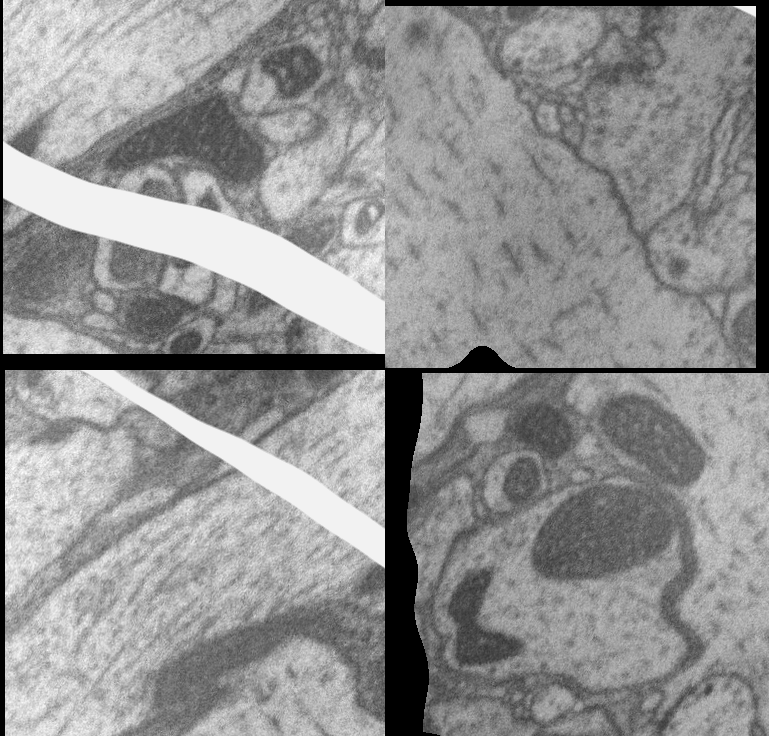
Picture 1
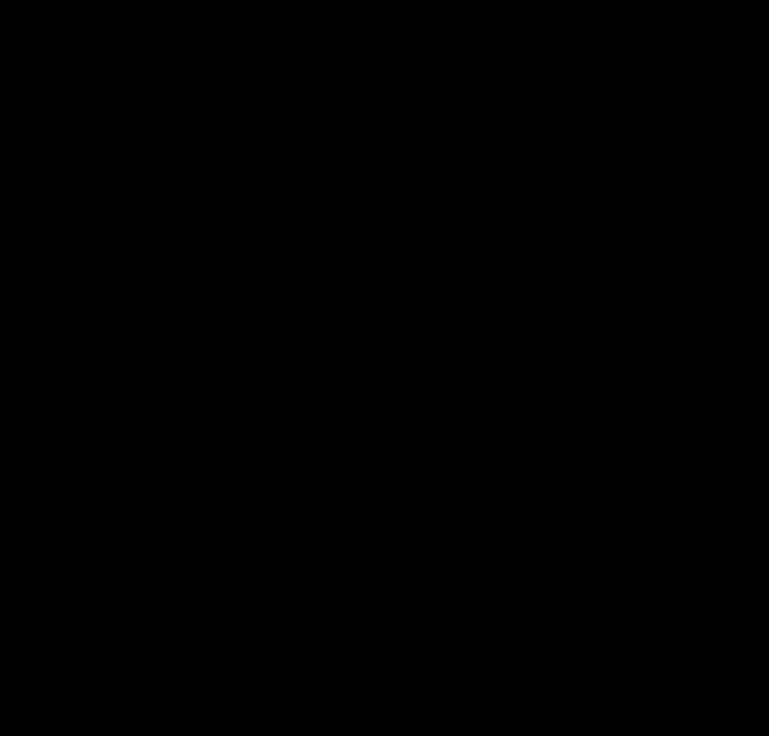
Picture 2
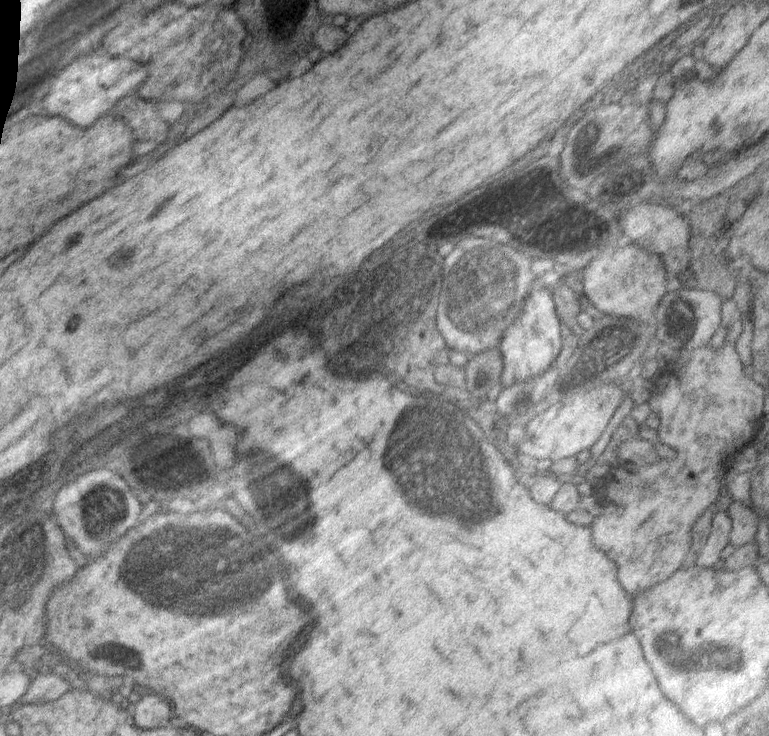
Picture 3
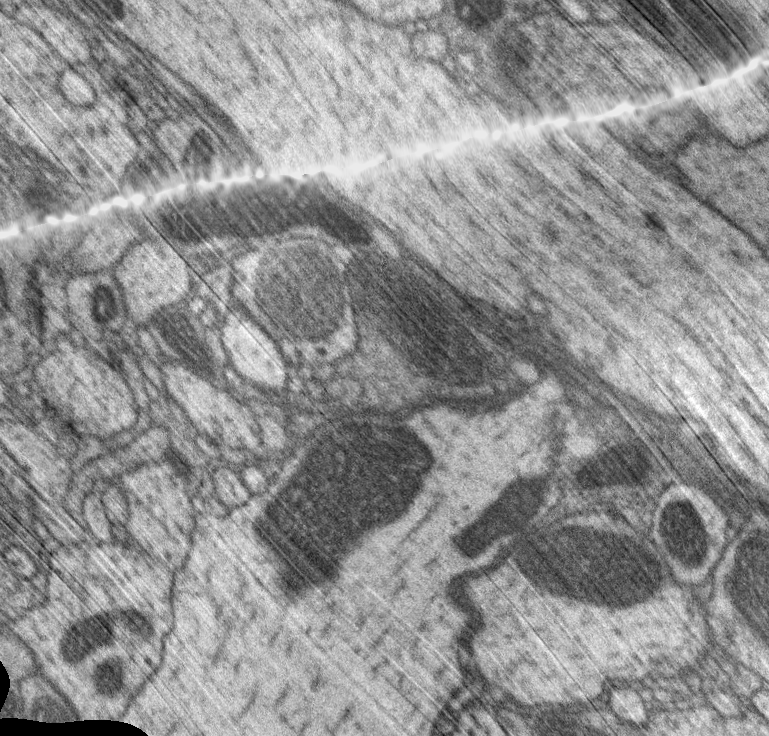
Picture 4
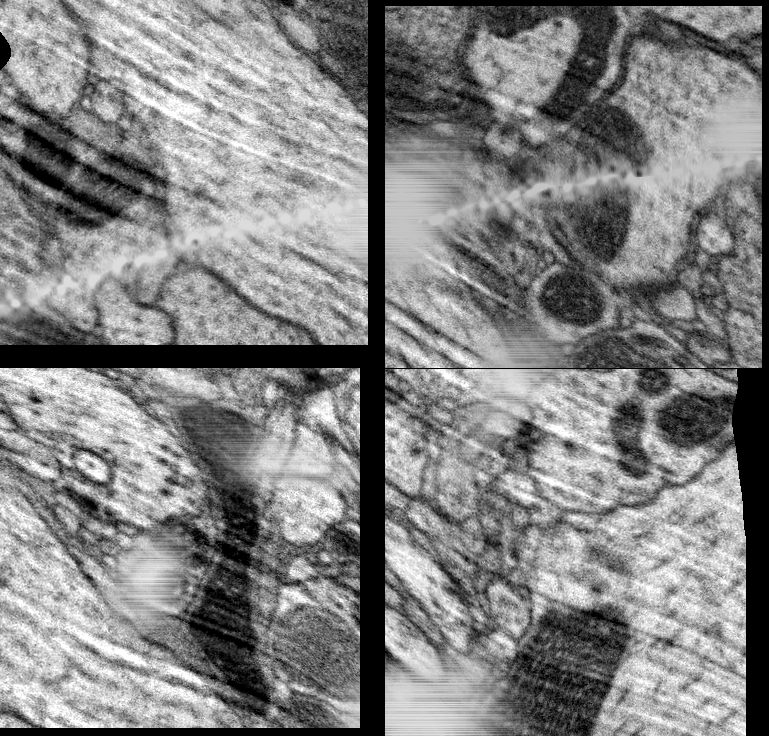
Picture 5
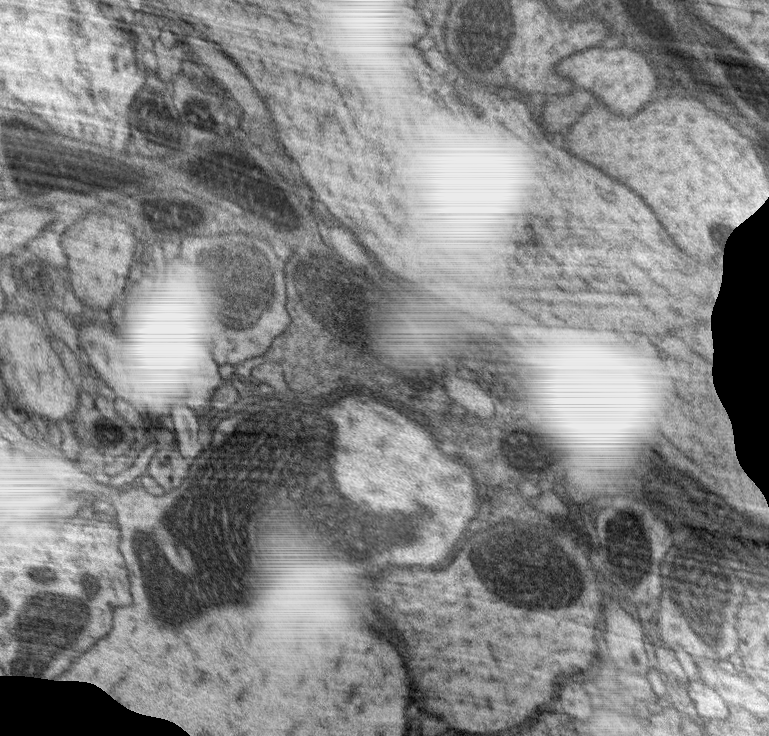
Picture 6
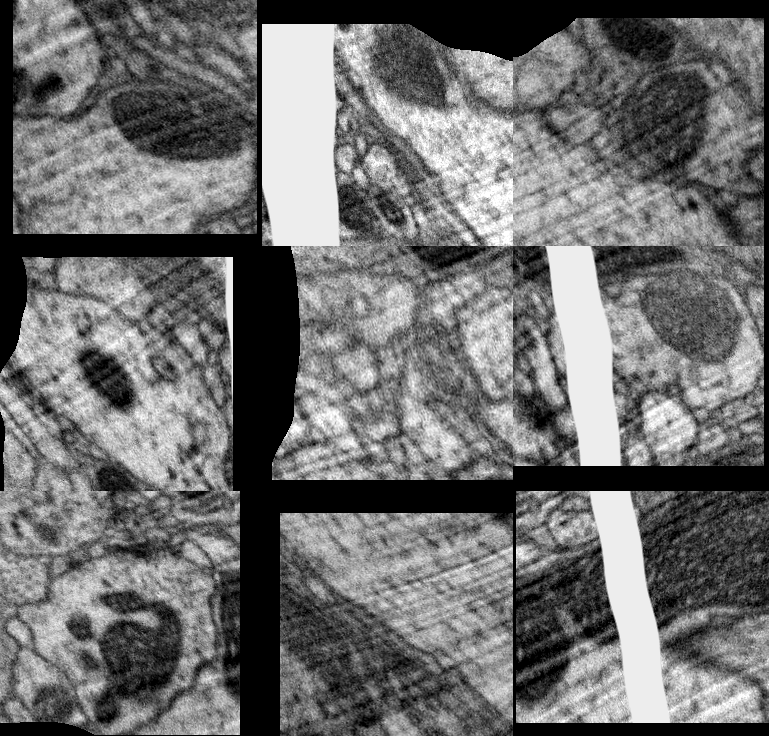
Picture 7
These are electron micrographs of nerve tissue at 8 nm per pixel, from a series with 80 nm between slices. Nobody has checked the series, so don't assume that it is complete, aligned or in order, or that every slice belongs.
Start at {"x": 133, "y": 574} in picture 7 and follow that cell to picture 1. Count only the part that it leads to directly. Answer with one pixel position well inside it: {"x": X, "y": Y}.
{"x": 693, "y": 257}

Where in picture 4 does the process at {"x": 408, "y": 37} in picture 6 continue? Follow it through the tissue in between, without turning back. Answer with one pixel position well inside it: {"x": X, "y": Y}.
{"x": 433, "y": 45}

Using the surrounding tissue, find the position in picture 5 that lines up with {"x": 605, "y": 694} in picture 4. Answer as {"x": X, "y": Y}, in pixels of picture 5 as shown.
{"x": 708, "y": 213}

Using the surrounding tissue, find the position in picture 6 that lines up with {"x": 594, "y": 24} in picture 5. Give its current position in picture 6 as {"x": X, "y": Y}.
{"x": 362, "y": 526}

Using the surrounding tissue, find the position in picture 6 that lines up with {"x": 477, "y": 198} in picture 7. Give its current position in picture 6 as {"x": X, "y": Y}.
{"x": 305, "y": 105}

